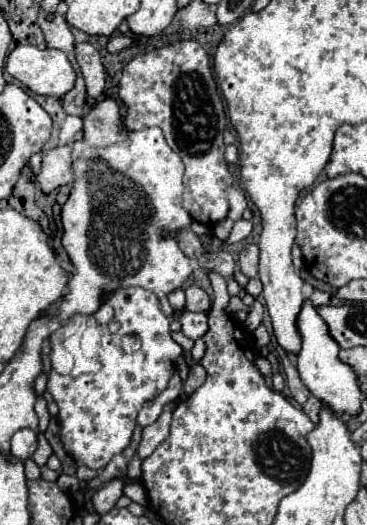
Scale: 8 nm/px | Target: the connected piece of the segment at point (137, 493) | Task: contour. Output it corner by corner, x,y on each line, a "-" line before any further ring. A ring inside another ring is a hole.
132,483
132,485
126,485
124,487
124,495
130,497
134,503
140,503
140,505
148,505
146,501
146,491
140,483

